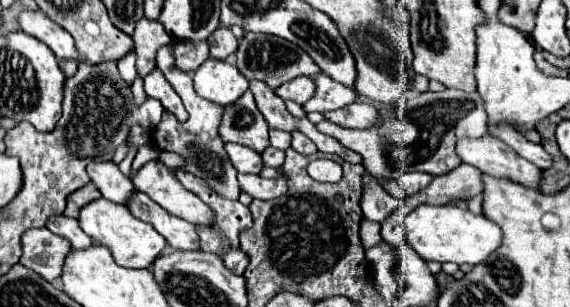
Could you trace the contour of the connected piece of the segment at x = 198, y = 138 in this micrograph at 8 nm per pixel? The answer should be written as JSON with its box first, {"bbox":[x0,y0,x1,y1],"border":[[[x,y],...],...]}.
{"bbox":[152,41,240,199],"border":[[[174,41],[158,49],[156,65],[160,67],[160,71],[168,79],[168,83],[178,91],[178,95],[184,101],[184,107],[188,111],[188,119],[184,123],[178,121],[176,115],[172,115],[172,113],[162,115],[162,121],[152,131],[152,139],[154,139],[156,147],[164,149],[164,151],[180,153],[182,157],[186,157],[186,165],[184,165],[186,171],[202,177],[218,195],[228,197],[228,199],[238,199],[240,187],[238,187],[238,181],[236,181],[236,169],[232,167],[232,163],[230,163],[230,159],[228,159],[228,155],[224,151],[224,143],[218,137],[218,125],[220,125],[222,107],[216,105],[216,103],[208,103],[208,99],[202,99],[192,87],[192,75],[188,75],[186,71],[180,71],[176,67]]]}

